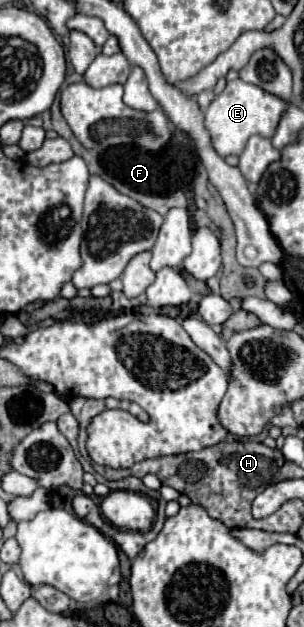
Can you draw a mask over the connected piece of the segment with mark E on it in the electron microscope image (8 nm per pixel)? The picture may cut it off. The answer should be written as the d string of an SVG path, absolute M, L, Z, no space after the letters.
M237 78L233 82L227 82L227 88L205 110L205 128L209 130L213 148L217 150L219 156L223 158L229 154L239 156L253 134L259 134L263 138L271 138L275 134L275 128L285 108L287 104L281 98Z

